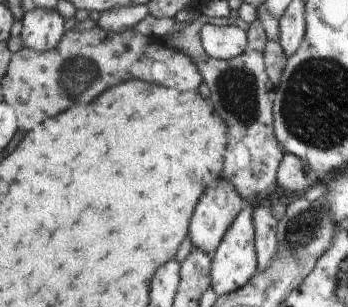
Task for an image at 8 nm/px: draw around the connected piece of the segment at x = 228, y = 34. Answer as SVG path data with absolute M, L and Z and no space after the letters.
M206 23L200 30L200 40L209 57L229 60L246 52L249 35L234 25L217 26Z

